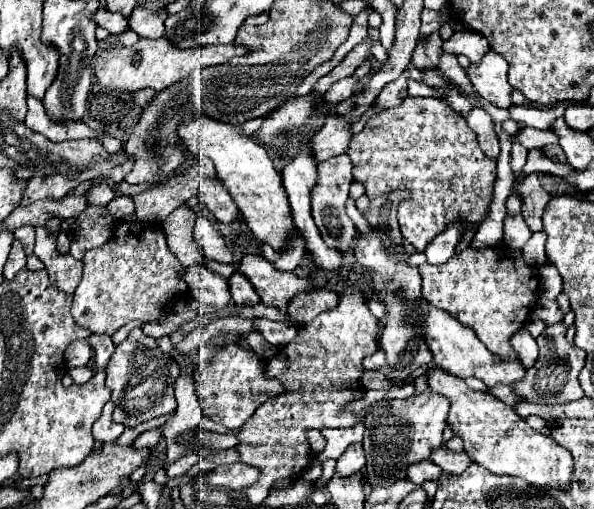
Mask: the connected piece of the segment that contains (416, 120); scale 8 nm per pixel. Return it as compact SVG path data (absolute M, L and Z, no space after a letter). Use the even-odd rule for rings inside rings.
M405 97L399 107L369 119L363 131L353 135L347 153L355 165L353 177L363 183L369 199L393 191L409 193L409 199L399 203L397 221L415 251L425 251L455 221L463 223L465 235L489 215L497 163L479 149L465 119L443 99Z

